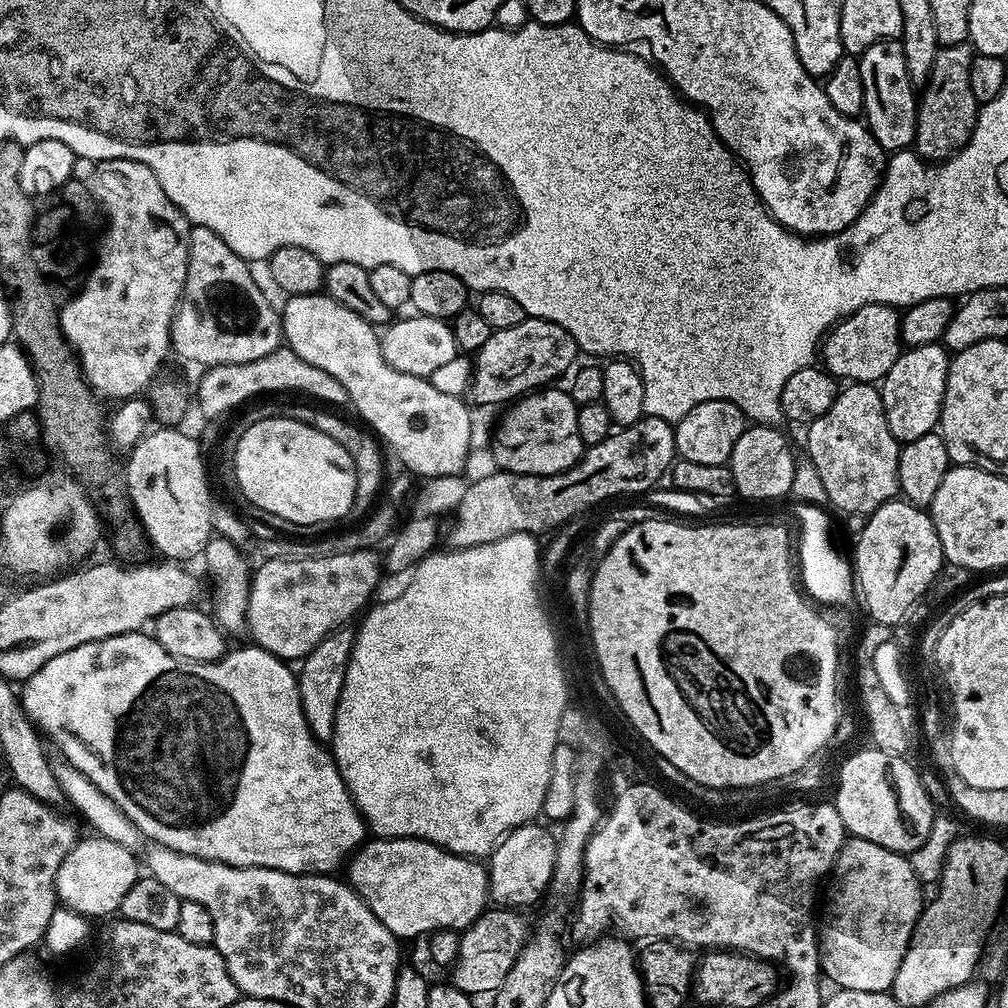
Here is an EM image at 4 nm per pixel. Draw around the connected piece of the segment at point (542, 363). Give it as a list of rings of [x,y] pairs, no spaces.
[[[525,318],[518,322],[518,326],[497,328],[474,354],[472,381],[468,384],[467,399],[473,405],[507,405],[533,390],[559,381],[556,379],[577,363],[576,356],[578,357],[578,349],[574,338],[562,326],[549,320]]]

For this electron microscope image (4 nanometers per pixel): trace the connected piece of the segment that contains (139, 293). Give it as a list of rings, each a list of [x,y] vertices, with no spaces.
[[[101,160],[92,171],[90,194],[108,216],[108,230],[99,241],[101,258],[88,286],[79,299],[67,301],[64,328],[75,348],[84,377],[101,397],[125,400],[143,393],[156,379],[172,347],[172,320],[180,306],[188,269],[188,233],[190,225],[162,190],[162,182],[142,162]]]

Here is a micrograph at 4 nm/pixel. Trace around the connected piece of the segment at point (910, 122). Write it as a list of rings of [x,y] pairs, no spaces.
[[[900,40],[874,42],[874,46],[867,48],[858,59],[864,87],[862,116],[866,126],[878,143],[884,147],[885,153],[911,149],[916,138],[918,92],[906,70],[906,54],[902,50]]]

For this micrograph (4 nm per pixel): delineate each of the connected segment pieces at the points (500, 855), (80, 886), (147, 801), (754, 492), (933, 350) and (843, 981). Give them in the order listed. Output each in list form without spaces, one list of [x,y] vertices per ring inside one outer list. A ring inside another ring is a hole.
[[[540,822],[523,824],[513,828],[492,850],[487,861],[488,895],[497,905],[513,910],[524,910],[543,892],[549,891],[554,872],[556,836],[548,833]]]
[[[95,834],[89,837],[89,840],[77,839],[70,854],[62,858],[62,866],[58,866],[56,879],[56,898],[63,907],[81,912],[86,917],[108,918],[119,913],[122,898],[126,898],[130,886],[134,886],[142,868],[136,855],[126,850],[126,846],[118,846],[118,842],[110,842],[110,838]]]
[[[144,630],[127,632],[102,638],[98,642],[86,642],[82,646],[74,646],[74,650],[66,650],[66,654],[58,654],[58,658],[50,658],[42,670],[35,672],[22,684],[22,703],[33,724],[49,741],[52,739],[60,747],[64,755],[61,757],[86,774],[86,778],[90,778],[90,782],[94,782],[94,786],[98,786],[106,798],[114,801],[122,814],[126,814],[126,818],[130,818],[130,822],[134,822],[134,826],[138,826],[138,830],[142,830],[149,840],[182,854],[233,864],[235,868],[273,868],[297,874],[335,873],[335,868],[340,863],[341,867],[364,843],[366,825],[352,801],[352,795],[348,793],[342,774],[336,769],[331,751],[317,740],[310,726],[306,726],[306,714],[302,714],[296,681],[297,673],[293,669],[291,672],[288,669],[291,667],[285,661],[255,646],[233,647],[224,653],[221,660],[211,660],[209,664],[197,660],[180,660],[162,650],[155,635],[148,633],[147,636],[146,633]]]
[[[767,424],[748,426],[742,438],[734,442],[730,469],[740,496],[744,495],[748,500],[780,500],[791,493],[798,456],[792,453],[791,442],[780,430]]]
[[[940,342],[917,348],[905,347],[894,366],[890,366],[885,374],[879,389],[884,403],[886,426],[901,445],[914,442],[914,438],[922,438],[922,434],[933,431],[939,425],[949,359],[948,349]]]
[[[855,838],[845,839],[842,850],[838,854],[836,864],[831,870],[830,881],[832,885],[828,888],[828,913],[818,924],[818,943],[820,946],[820,971],[825,977],[828,976],[836,983],[837,989],[846,990],[866,990],[867,992],[888,992],[894,982],[894,974],[898,974],[898,966],[902,966],[902,958],[908,949],[908,943],[912,937],[912,932],[916,928],[916,920],[922,911],[922,899],[920,900],[920,880],[916,877],[916,872],[912,869],[912,864],[907,855],[899,852],[891,852],[882,846],[878,846],[869,840],[858,840]]]

